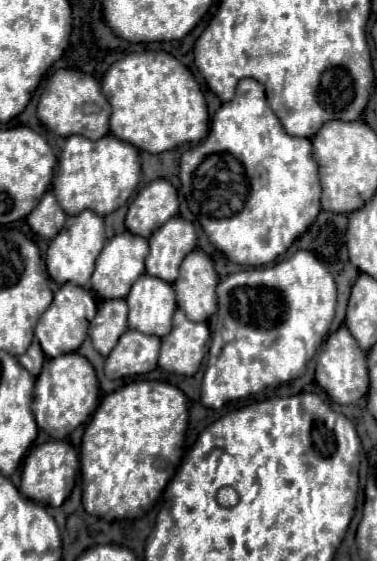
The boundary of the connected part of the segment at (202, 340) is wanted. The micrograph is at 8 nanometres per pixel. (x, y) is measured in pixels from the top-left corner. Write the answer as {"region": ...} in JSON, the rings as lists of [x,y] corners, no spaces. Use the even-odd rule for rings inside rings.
{"region":[[[177,309],[173,315],[173,331],[163,337],[159,367],[169,373],[195,375],[207,353],[209,335],[207,323],[193,323]]]}

